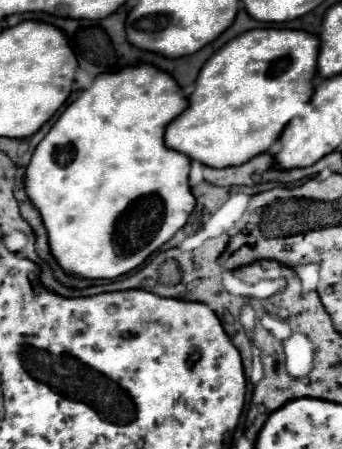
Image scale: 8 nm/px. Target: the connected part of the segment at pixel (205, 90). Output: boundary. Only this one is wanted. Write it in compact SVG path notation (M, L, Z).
M251 29L231 39L221 47L199 71L197 89L189 95L189 107L169 123L165 131L165 145L201 161L209 167L233 167L251 161L269 151L279 141L285 125L301 111L313 95L313 81L317 77L317 55L321 41L317 35L299 29Z

